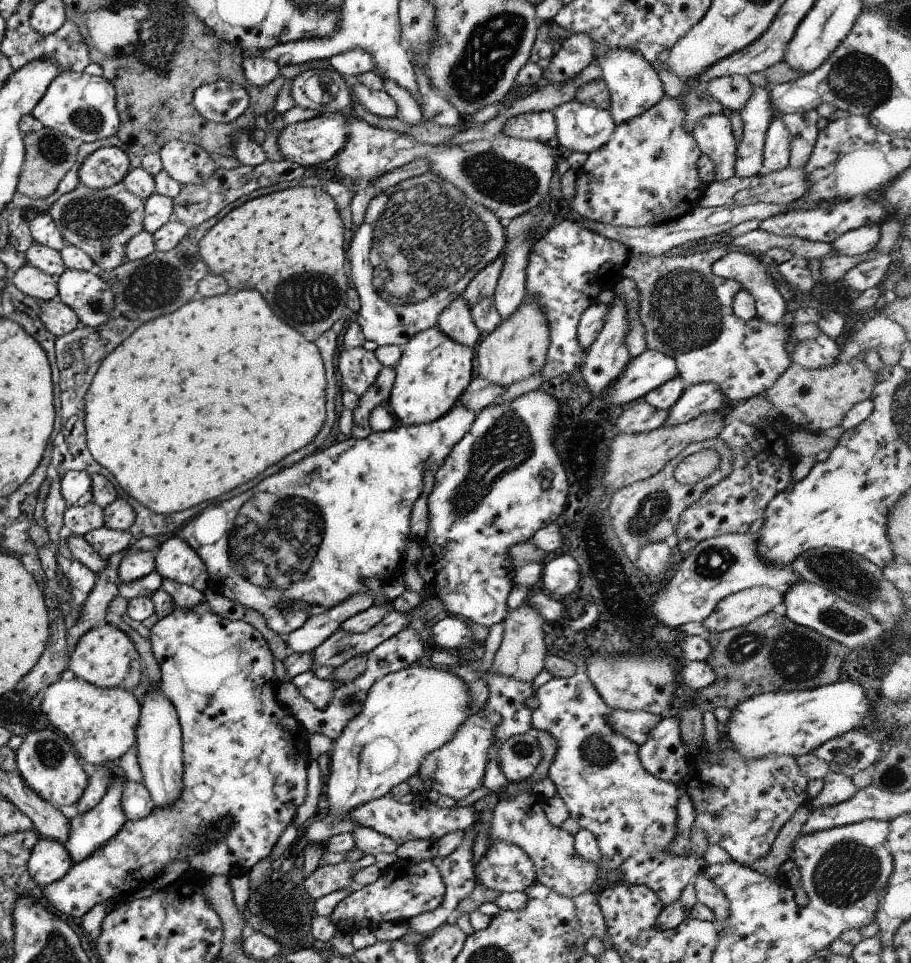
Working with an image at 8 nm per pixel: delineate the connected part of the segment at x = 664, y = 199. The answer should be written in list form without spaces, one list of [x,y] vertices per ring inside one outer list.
[[[665,94],[659,99],[657,104],[654,104],[649,110],[646,110],[643,114],[633,117],[631,120],[617,125],[614,131],[611,133],[609,140],[600,146],[597,150],[591,151],[585,162],[575,169],[576,171],[576,193],[571,201],[565,202],[567,206],[573,209],[575,214],[579,214],[583,218],[589,221],[597,221],[606,225],[614,227],[642,227],[645,225],[658,225],[687,214],[690,210],[693,210],[699,204],[699,198],[705,190],[705,185],[698,179],[696,171],[695,161],[701,154],[697,148],[696,142],[691,134],[687,134],[682,130],[682,111],[680,110],[680,104],[676,101],[676,98],[667,97]]]

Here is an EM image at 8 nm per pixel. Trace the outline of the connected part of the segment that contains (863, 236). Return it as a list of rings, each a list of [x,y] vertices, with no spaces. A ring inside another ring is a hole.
[[[875,225],[847,231],[830,243],[832,251],[825,256],[854,257],[869,253],[877,244],[880,233],[879,226]]]

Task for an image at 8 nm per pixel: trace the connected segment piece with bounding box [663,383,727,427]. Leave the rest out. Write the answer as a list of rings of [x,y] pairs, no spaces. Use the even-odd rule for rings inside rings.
[[[715,383],[688,386],[670,408],[663,425],[683,424],[697,415],[717,411],[726,404],[726,400]]]

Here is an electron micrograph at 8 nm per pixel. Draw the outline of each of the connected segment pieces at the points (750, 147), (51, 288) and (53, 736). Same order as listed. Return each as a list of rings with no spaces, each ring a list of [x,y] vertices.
[[[752,87],[752,93],[739,113],[743,127],[741,139],[734,152],[734,175],[747,178],[762,171],[765,129],[775,116],[770,105],[768,88]]]
[[[26,262],[15,271],[11,283],[23,294],[42,302],[56,297],[57,277],[49,276]]]
[[[57,731],[27,733],[14,750],[16,771],[27,788],[55,807],[75,804],[87,786],[89,775],[83,772],[79,758],[70,742]]]

